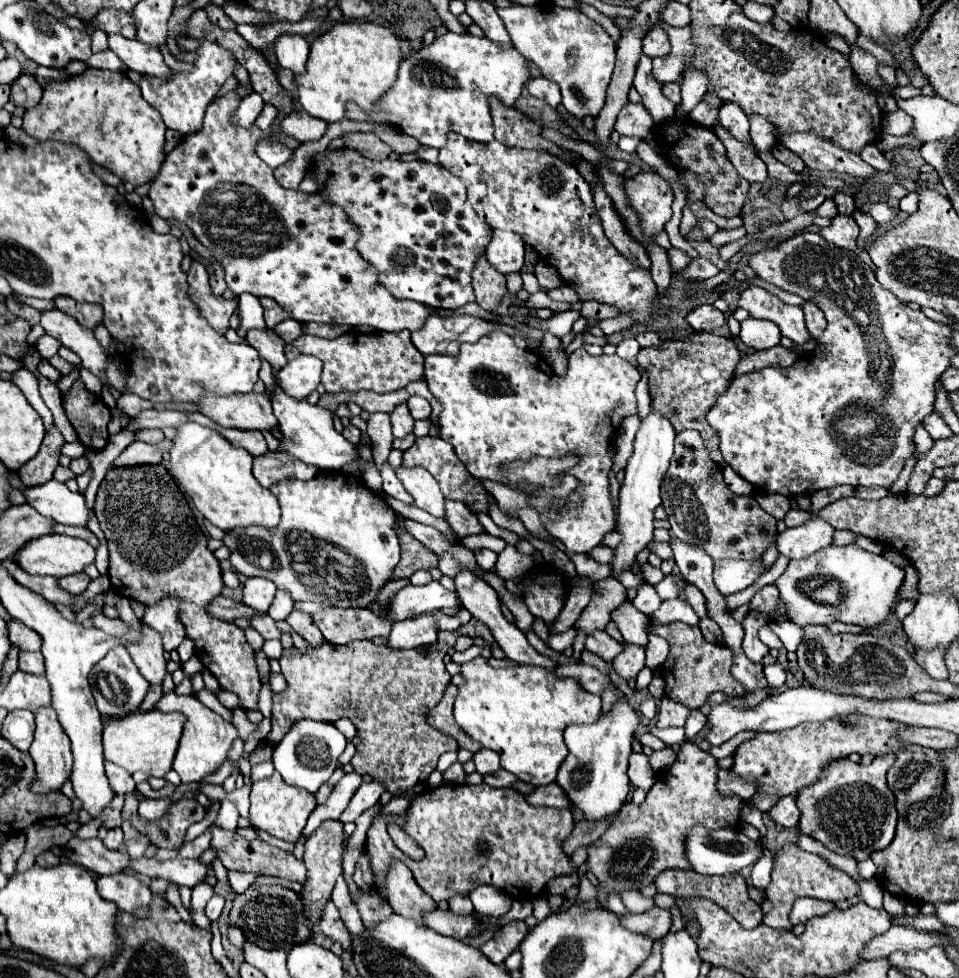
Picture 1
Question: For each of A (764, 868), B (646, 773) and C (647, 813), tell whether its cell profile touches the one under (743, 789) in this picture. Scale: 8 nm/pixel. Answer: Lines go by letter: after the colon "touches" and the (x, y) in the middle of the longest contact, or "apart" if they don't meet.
A: apart
B: apart
C: touches (722, 794)

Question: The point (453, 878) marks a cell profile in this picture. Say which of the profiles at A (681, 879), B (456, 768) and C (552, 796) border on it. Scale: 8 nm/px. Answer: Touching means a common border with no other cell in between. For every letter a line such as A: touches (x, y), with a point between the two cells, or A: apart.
A: apart
B: touches (454, 783)
C: touches (544, 805)

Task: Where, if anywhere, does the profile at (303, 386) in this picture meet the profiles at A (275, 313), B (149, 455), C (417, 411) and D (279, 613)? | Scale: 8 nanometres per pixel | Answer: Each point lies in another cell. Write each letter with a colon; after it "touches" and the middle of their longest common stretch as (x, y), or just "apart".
A: apart
B: apart
C: apart
D: apart

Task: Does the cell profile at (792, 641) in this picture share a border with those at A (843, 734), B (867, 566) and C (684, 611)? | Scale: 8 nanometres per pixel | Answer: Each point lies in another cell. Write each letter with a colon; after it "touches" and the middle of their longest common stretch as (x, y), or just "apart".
A: apart
B: touches (795, 623)
C: apart

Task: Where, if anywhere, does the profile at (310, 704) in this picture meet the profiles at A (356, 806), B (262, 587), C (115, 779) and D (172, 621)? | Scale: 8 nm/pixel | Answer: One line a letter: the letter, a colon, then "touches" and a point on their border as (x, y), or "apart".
A: touches (381, 783)
B: apart
C: apart
D: apart

